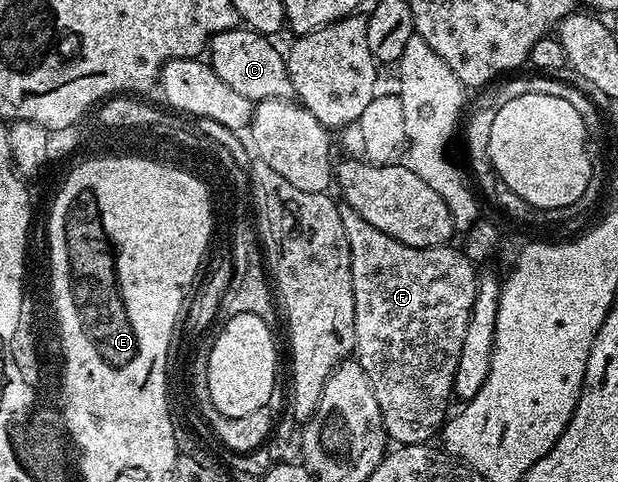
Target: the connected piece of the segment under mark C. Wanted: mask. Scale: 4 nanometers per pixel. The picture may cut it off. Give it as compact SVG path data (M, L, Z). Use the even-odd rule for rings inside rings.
M236 27L229 31L218 33L209 42L209 64L211 69L233 91L245 95L253 103L269 101L273 97L290 98L293 93L291 76L287 70L287 63L282 52L275 50L270 36L255 33L246 27Z

